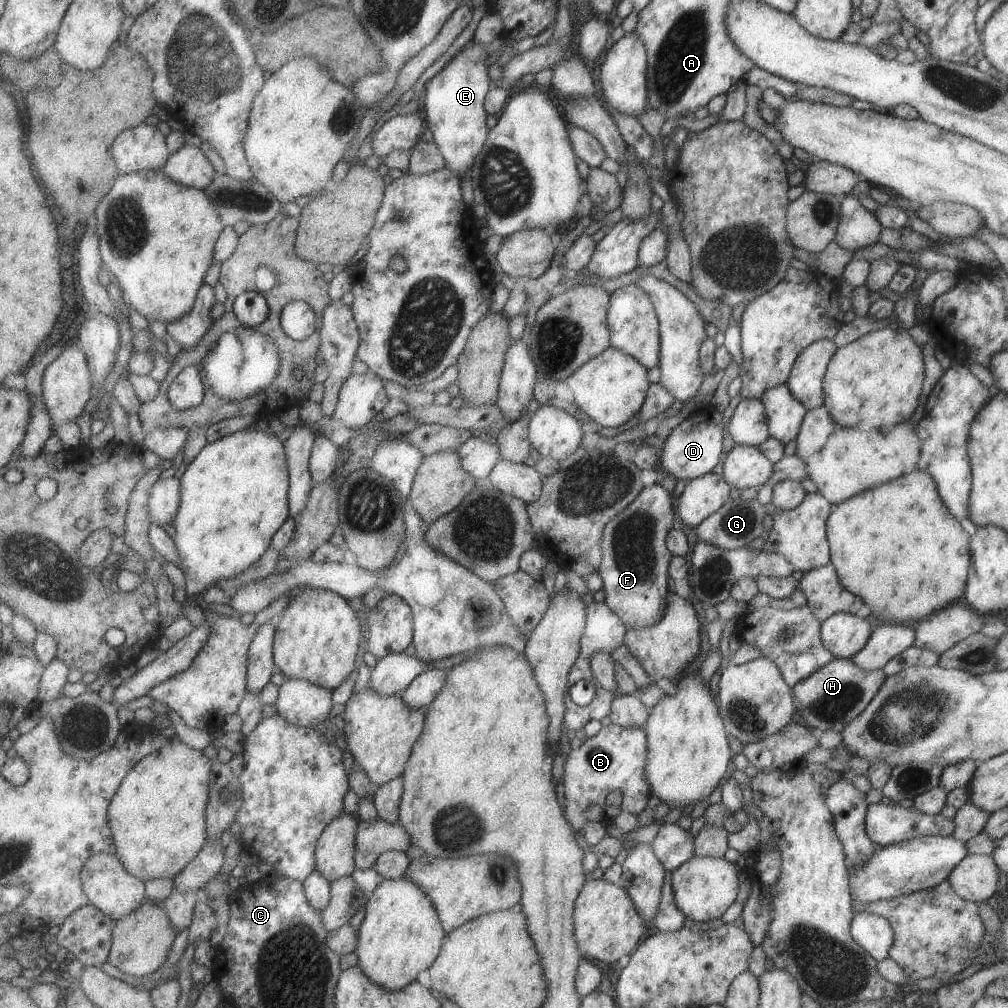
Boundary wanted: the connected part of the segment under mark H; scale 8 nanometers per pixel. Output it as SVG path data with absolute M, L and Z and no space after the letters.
M833 657L806 679L790 687L792 701L805 726L814 728L817 733L828 730L840 733L843 727L869 704L885 677L881 669L864 671L855 666L851 660Z

